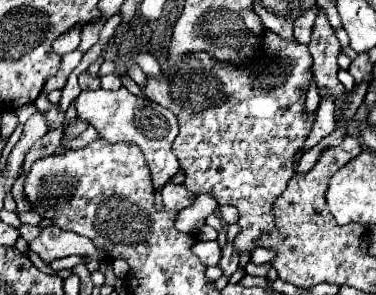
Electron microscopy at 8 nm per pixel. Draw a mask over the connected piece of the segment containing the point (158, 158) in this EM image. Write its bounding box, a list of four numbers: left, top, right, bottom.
[73,88,179,192]

